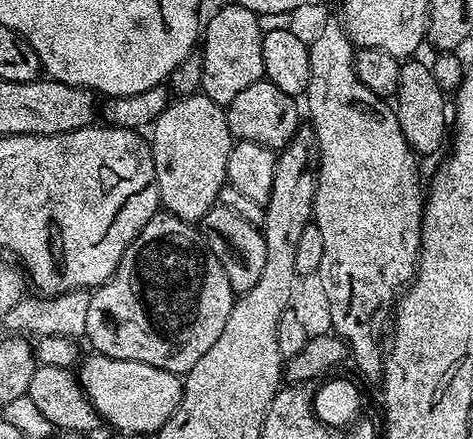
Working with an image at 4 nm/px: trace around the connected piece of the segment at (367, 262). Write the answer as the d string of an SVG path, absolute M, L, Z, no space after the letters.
M337 22L330 23L327 27L322 27L318 31L318 36L313 40L309 40L310 56L308 57L308 85L306 86L306 94L304 96L304 107L310 110L309 126L313 127L316 133L316 141L318 142L318 188L314 194L314 214L312 216L313 226L320 229L320 237L324 240L324 257L320 261L320 269L316 276L316 282L322 286L322 295L326 298L326 311L330 314L330 323L333 334L337 335L348 348L349 358L354 359L356 366L362 370L362 375L366 379L381 380L382 365L384 362L384 346L382 347L382 338L387 338L388 328L392 323L395 306L403 292L410 285L414 272L418 269L418 252L422 249L422 209L424 206L424 183L418 180L418 163L413 151L410 150L408 141L404 137L404 133L400 129L400 121L398 120L397 110L393 106L390 107L385 98L376 93L372 93L372 89L368 89L368 85L364 85L364 81L360 81L360 77L354 68L354 56L356 48L346 35L345 27Z

